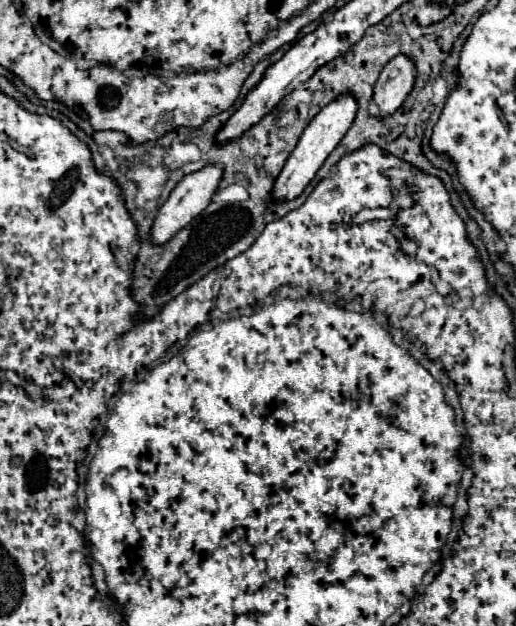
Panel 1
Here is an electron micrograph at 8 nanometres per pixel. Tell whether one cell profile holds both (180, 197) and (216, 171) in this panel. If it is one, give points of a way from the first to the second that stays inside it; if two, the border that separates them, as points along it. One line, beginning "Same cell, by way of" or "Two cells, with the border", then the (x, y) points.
Same cell, by way of (181, 188)

